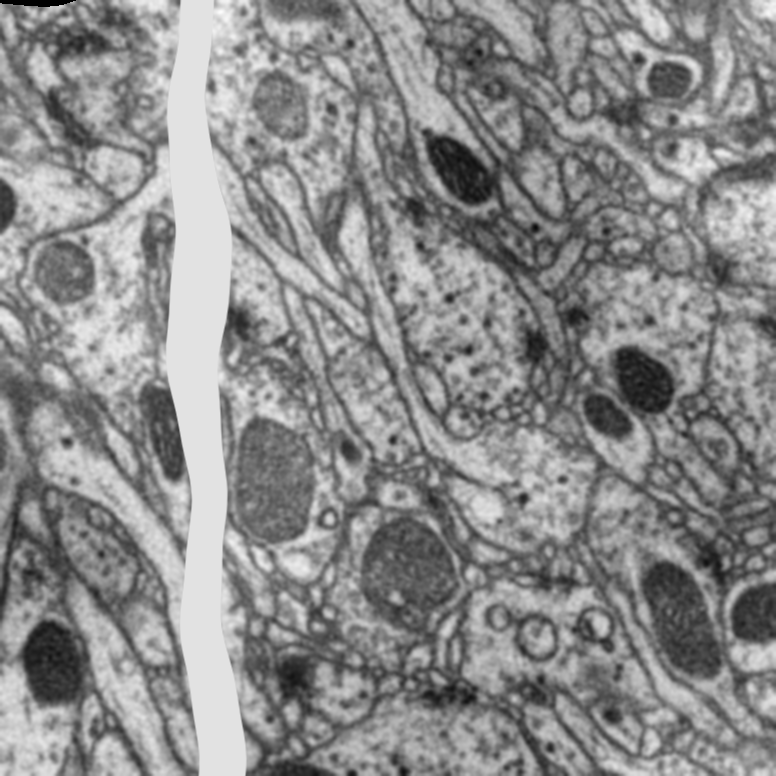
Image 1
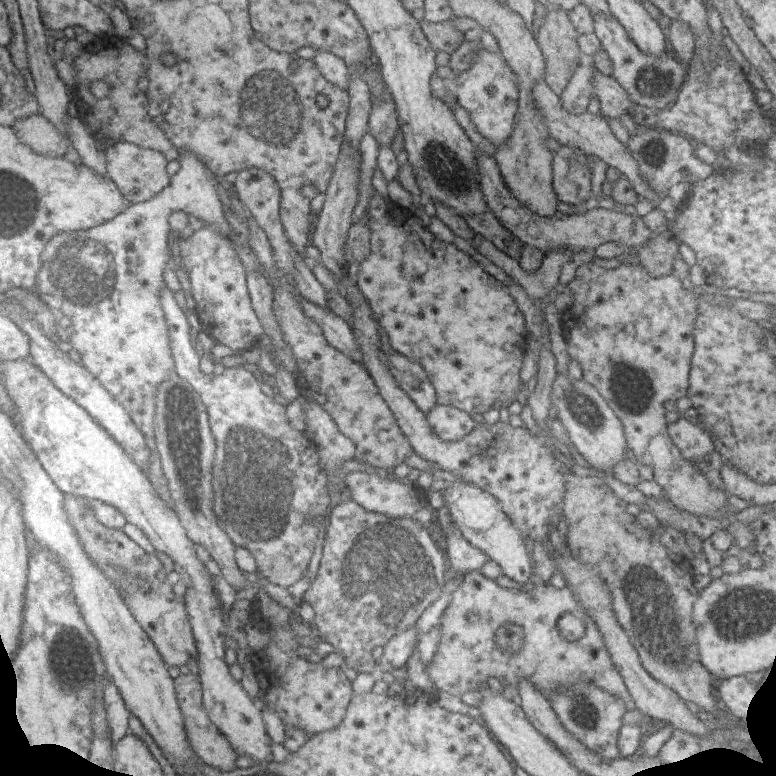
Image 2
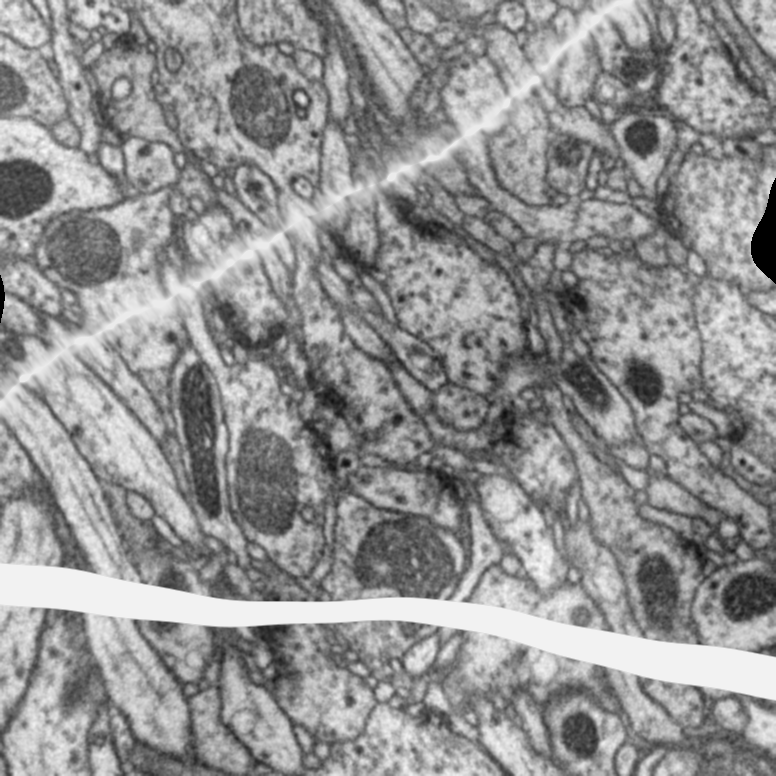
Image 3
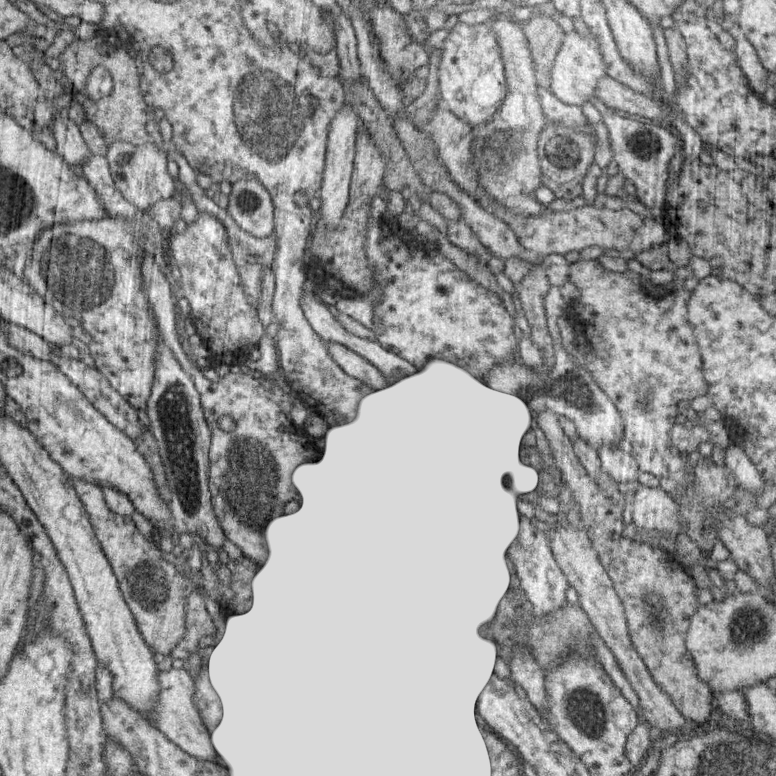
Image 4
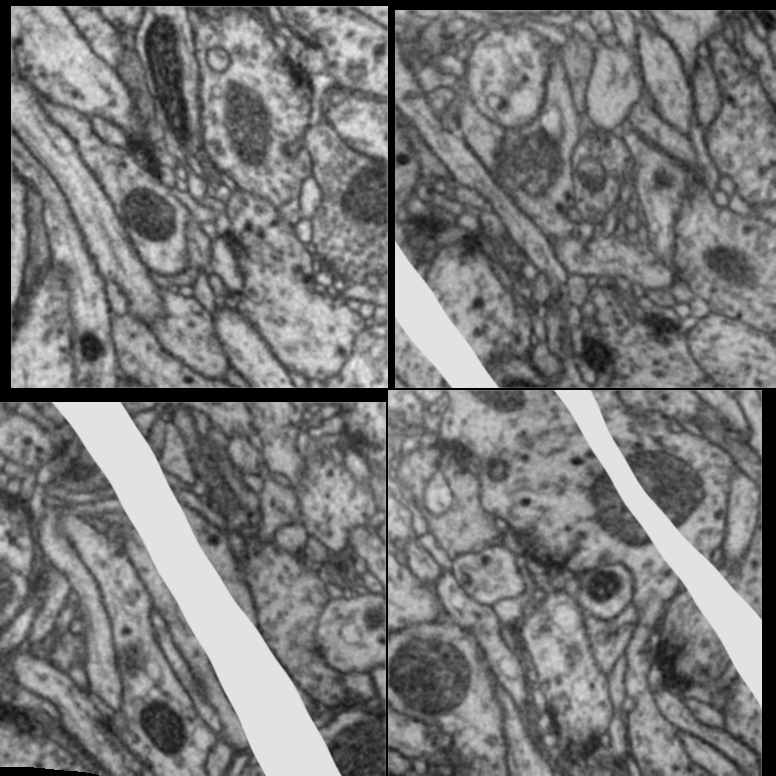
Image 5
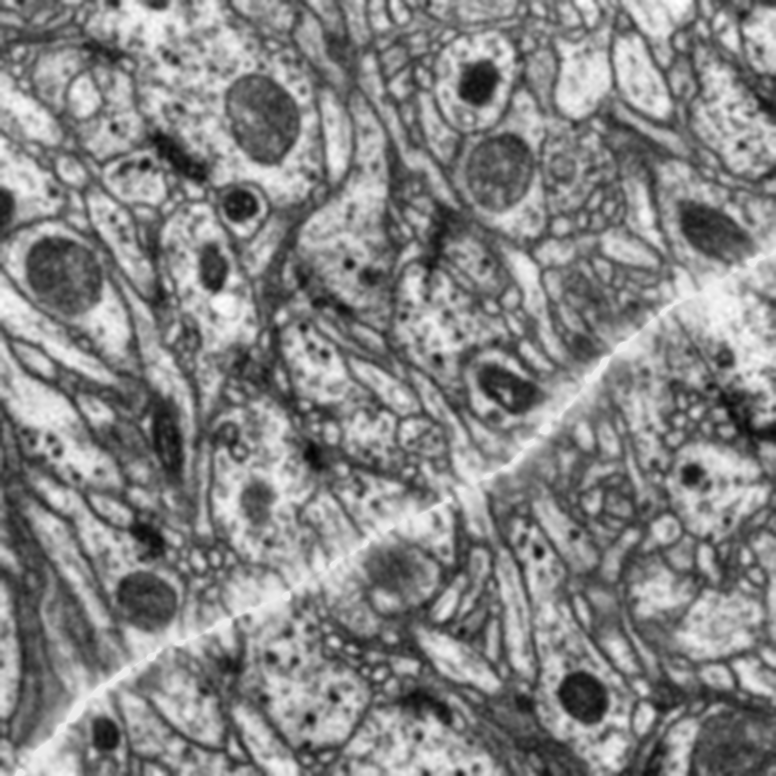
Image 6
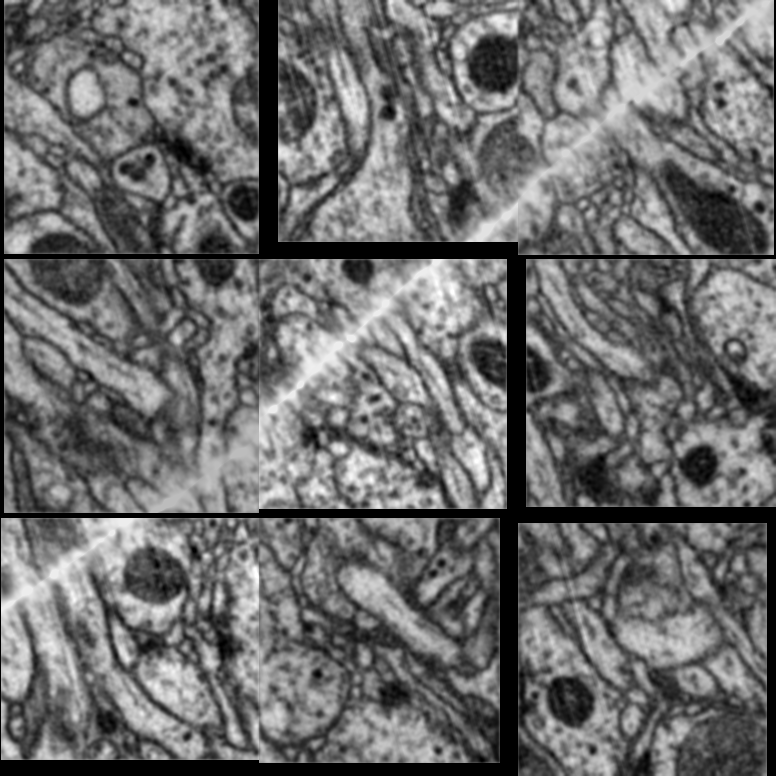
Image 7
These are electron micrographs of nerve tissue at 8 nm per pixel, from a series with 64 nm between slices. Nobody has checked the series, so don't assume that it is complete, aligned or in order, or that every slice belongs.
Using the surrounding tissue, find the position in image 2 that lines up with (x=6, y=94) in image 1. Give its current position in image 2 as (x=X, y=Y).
(x=31, y=93)

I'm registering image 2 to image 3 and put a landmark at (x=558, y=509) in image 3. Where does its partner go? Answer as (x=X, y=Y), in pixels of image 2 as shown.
(x=536, y=521)

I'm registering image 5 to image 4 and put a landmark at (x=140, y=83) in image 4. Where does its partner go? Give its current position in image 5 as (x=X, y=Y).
(x=479, y=493)

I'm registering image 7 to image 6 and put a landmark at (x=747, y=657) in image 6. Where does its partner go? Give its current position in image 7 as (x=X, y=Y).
(x=735, y=664)

